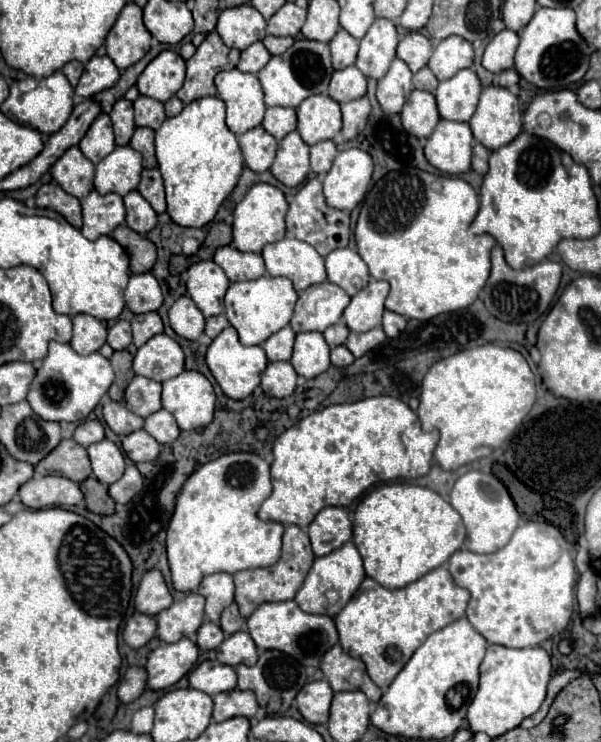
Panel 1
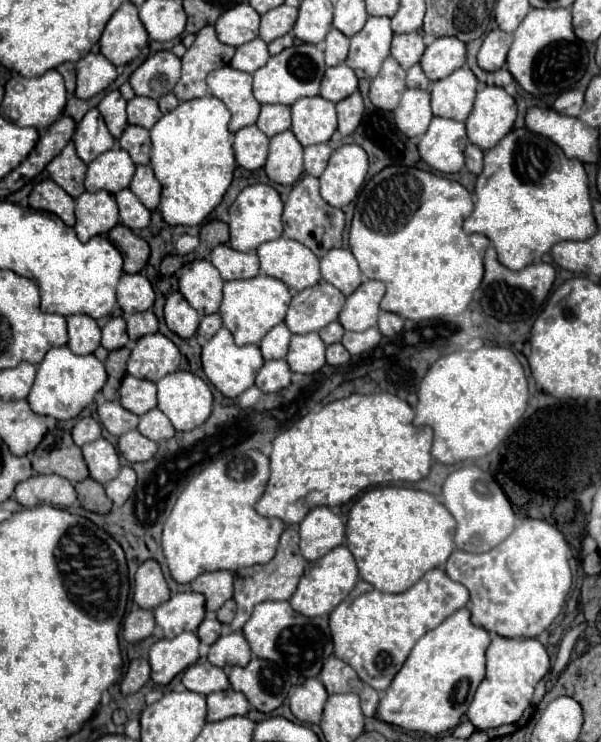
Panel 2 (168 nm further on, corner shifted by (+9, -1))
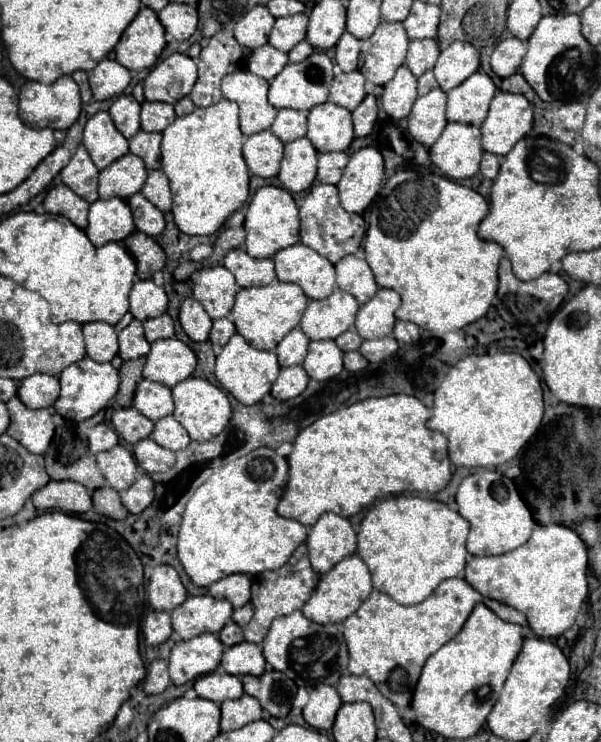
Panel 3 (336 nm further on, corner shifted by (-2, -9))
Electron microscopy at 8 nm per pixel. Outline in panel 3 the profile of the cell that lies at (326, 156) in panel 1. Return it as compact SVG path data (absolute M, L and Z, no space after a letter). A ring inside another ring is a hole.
M320 153L318 155L318 179L322 183L338 183L346 163L348 163L346 153Z

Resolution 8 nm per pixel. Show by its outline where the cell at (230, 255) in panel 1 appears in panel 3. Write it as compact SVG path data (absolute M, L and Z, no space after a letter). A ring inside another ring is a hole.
M232 249L222 259L224 267L230 269L236 277L238 287L252 285L270 285L276 279L274 261L272 259L254 259L242 249Z

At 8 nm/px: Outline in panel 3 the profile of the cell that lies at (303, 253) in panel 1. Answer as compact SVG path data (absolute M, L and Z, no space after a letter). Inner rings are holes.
M302 243L280 249L274 255L274 265L280 281L300 285L310 299L324 299L336 287L334 265Z

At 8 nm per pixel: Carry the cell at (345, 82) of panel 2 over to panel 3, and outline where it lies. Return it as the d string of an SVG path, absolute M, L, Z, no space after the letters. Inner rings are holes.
M350 71L350 73L338 73L334 77L334 83L330 87L330 101L336 105L342 105L346 109L356 109L360 101L366 97L364 91L366 77L360 71Z

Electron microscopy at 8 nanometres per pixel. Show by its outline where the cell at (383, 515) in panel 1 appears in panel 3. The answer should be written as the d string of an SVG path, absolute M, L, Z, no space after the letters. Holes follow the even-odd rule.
M396 495L376 503L362 519L358 529L358 555L368 565L376 591L390 595L394 601L402 605L414 605L424 601L444 579L462 575L468 555L466 553L468 529L470 529L468 521L442 501Z

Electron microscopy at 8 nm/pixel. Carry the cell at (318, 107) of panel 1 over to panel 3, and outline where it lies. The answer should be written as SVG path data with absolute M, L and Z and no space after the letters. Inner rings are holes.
M320 103L308 113L308 139L318 151L346 151L354 139L350 111L336 103Z

